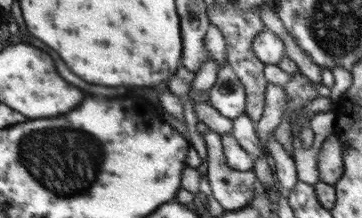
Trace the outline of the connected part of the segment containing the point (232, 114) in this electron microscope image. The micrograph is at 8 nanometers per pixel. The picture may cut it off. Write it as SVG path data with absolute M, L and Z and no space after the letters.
M226 59L223 67L218 70L214 86L210 89L209 104L229 119L241 117L246 113L245 94L244 85Z

